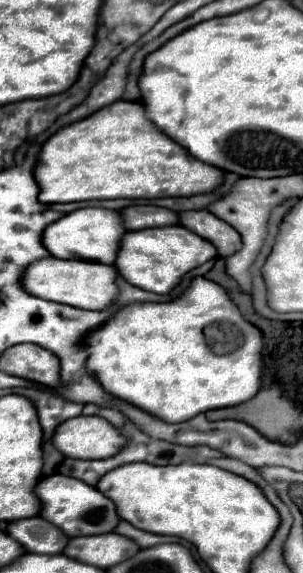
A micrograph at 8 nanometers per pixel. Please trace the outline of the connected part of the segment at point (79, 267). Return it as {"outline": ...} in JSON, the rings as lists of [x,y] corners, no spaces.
{"outline":[[[47,257],[47,259],[39,259],[27,267],[21,283],[35,297],[65,303],[65,305],[79,307],[79,309],[103,311],[119,295],[117,277],[119,277],[119,273],[115,271],[113,265],[91,263],[91,261],[65,261],[65,259]]]}

